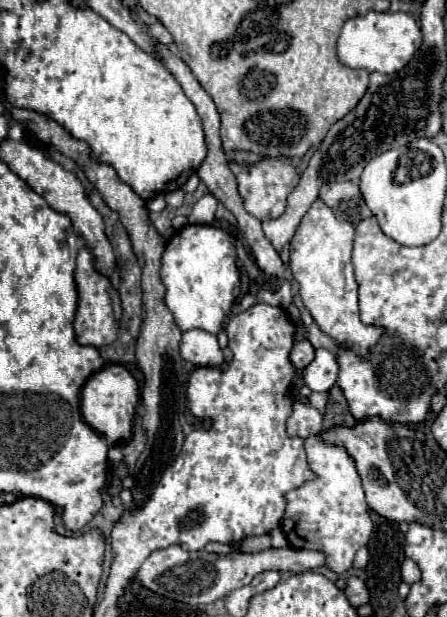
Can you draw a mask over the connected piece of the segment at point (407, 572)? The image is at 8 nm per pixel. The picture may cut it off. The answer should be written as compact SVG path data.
M405 558L401 564L401 578L403 582L407 582L407 584L413 584L413 582L417 582L417 580L419 580L419 576L421 576L421 572L419 572L417 564L415 564L413 560Z

